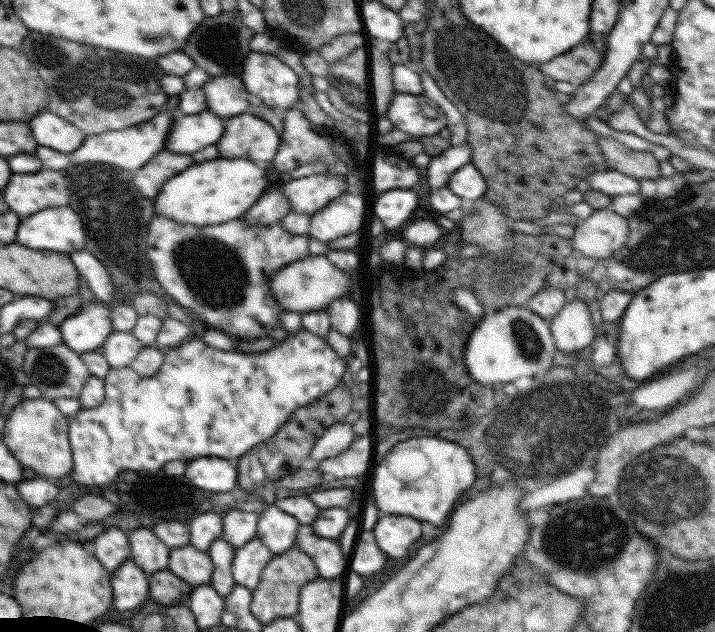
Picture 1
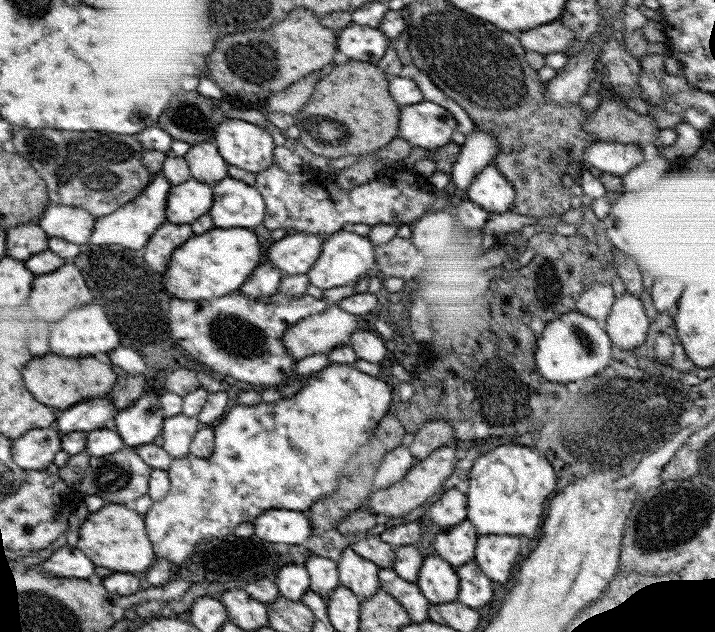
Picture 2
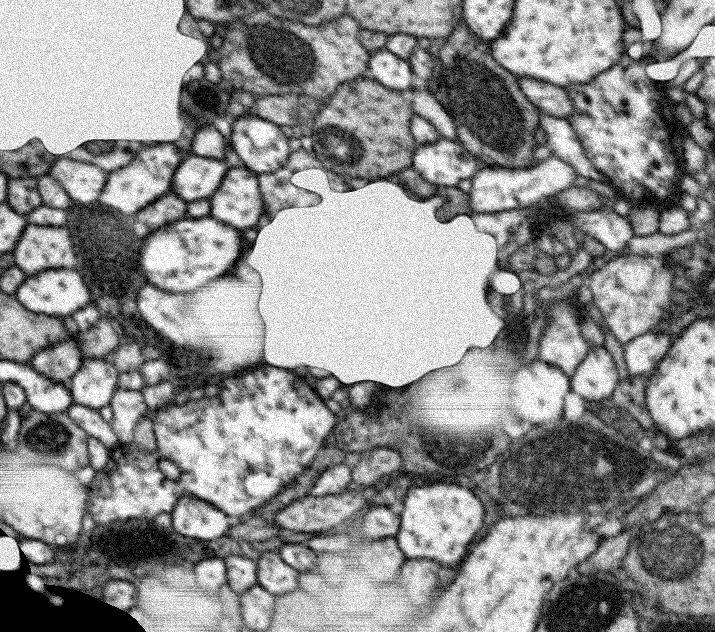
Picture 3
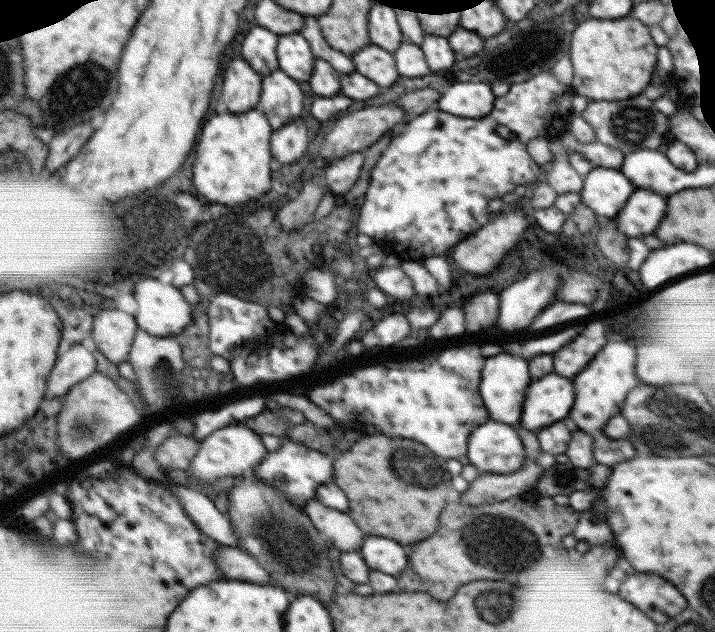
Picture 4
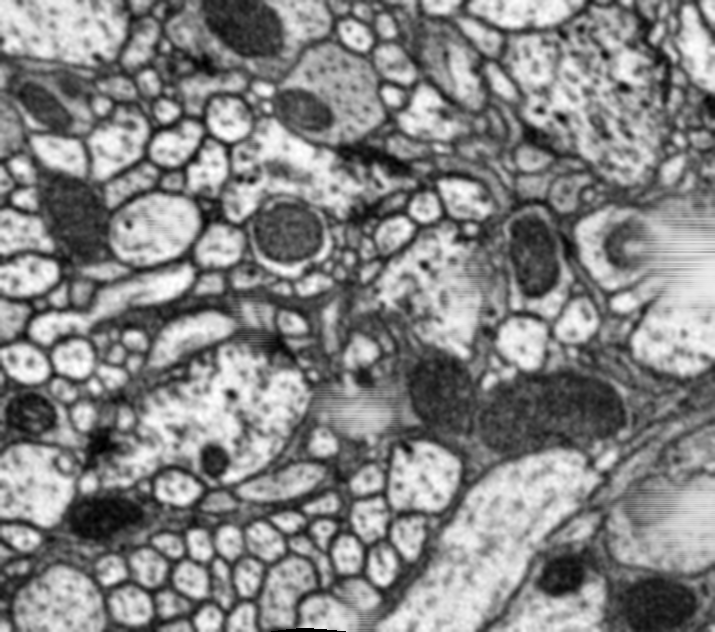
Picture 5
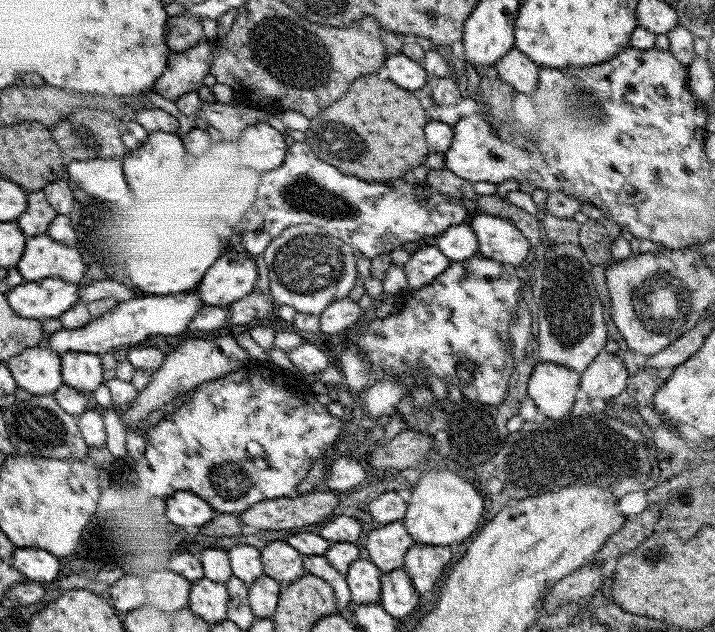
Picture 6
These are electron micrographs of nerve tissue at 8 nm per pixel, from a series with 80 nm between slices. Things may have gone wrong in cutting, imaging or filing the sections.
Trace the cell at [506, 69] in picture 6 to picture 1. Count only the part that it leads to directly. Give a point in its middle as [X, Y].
[578, 66]

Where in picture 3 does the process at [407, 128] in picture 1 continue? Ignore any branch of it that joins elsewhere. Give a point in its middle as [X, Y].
[446, 162]

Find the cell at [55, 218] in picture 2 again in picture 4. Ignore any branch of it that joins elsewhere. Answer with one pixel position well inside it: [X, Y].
[659, 364]

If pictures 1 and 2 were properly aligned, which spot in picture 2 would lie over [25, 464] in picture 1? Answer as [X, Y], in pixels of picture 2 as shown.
[105, 563]

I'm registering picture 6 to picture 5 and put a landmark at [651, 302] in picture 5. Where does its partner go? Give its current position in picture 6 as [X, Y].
[675, 366]

